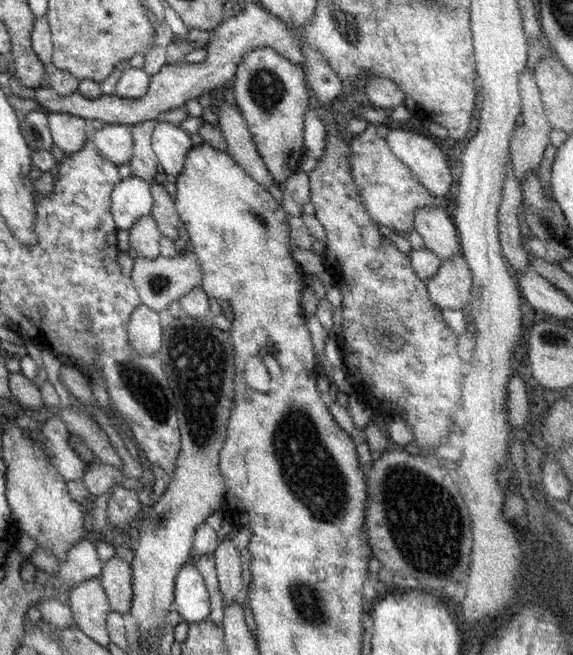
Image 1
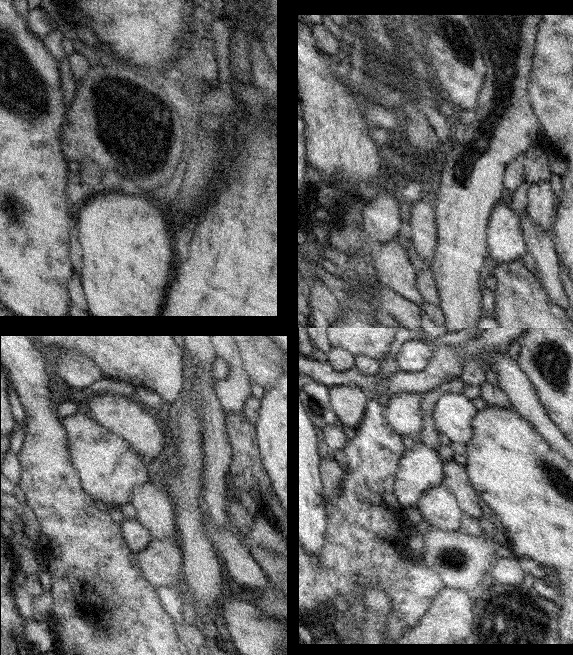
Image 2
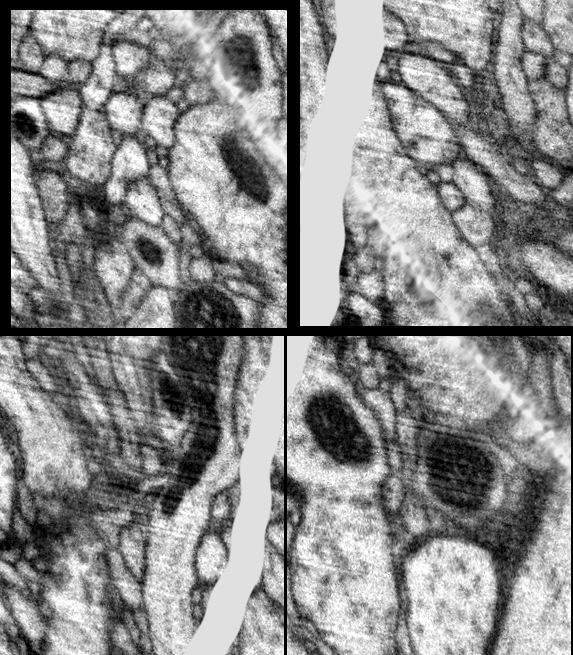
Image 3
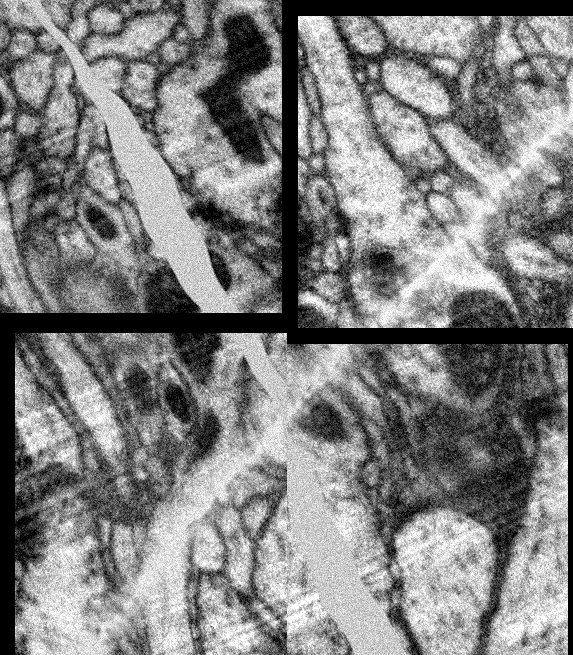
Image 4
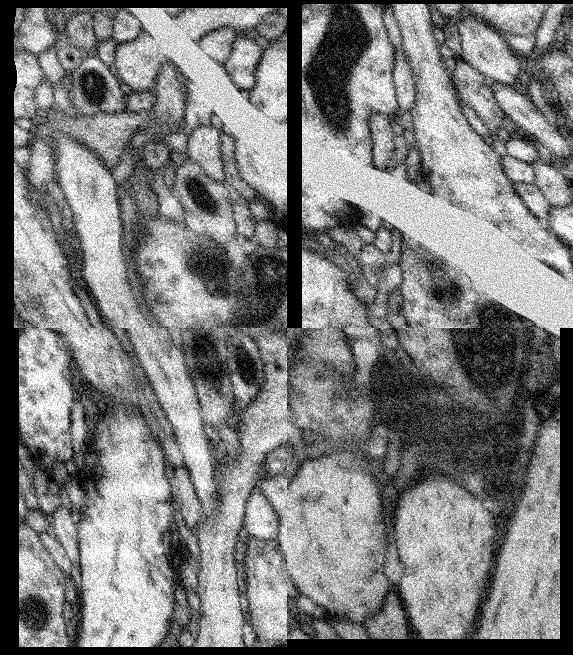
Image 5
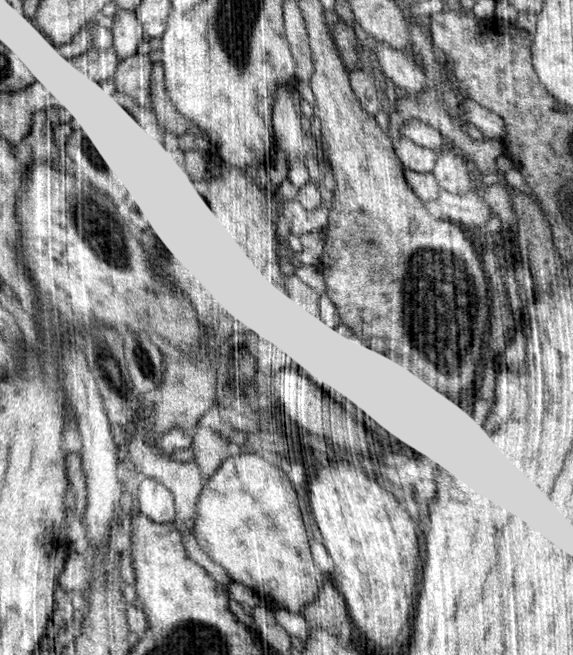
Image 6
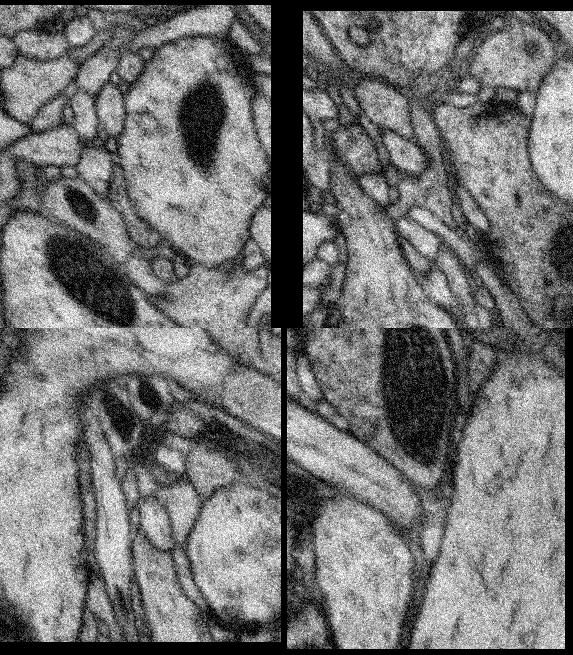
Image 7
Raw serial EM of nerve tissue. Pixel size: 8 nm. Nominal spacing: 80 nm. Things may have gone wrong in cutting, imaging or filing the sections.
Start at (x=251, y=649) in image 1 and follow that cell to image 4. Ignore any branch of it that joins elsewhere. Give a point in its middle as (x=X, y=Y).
(x=240, y=549)

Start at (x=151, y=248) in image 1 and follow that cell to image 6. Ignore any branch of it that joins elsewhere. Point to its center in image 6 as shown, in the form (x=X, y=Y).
(x=132, y=74)

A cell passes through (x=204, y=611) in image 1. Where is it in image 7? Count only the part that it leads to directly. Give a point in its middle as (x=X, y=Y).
(x=153, y=520)

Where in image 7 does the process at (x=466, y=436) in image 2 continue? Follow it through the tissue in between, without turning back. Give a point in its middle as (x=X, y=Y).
(x=110, y=107)

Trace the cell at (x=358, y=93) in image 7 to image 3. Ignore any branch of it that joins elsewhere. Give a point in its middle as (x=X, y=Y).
(x=431, y=81)

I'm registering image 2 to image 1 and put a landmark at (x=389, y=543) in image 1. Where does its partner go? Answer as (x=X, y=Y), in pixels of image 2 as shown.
(x=100, y=151)

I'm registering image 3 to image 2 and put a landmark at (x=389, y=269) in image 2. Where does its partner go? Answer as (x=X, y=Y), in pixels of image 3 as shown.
(x=103, y=593)

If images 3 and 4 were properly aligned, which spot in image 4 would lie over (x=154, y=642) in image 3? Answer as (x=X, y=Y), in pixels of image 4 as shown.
(x=150, y=639)

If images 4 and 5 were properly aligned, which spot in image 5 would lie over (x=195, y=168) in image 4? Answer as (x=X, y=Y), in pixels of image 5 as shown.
(x=265, y=176)

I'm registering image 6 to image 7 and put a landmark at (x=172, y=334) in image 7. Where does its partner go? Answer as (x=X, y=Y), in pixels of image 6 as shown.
(x=162, y=299)

